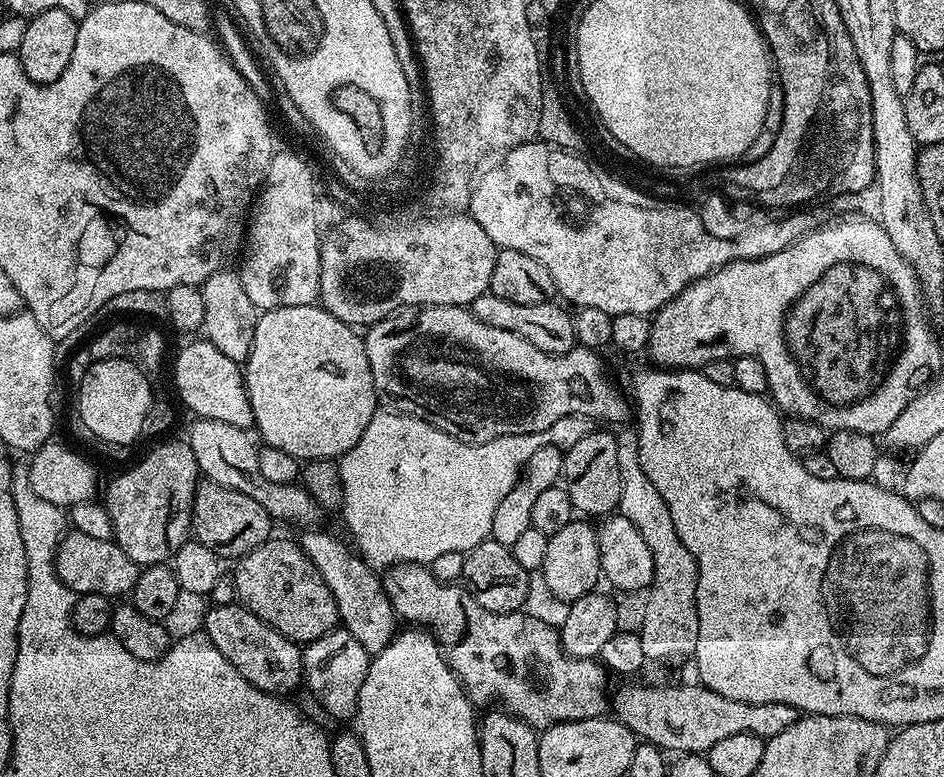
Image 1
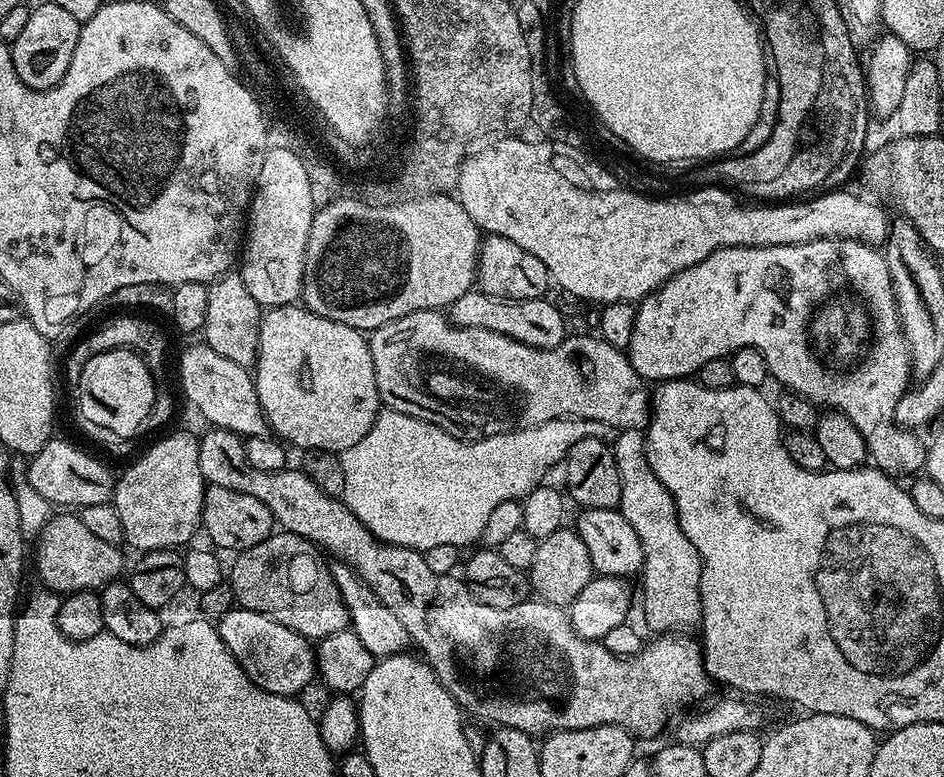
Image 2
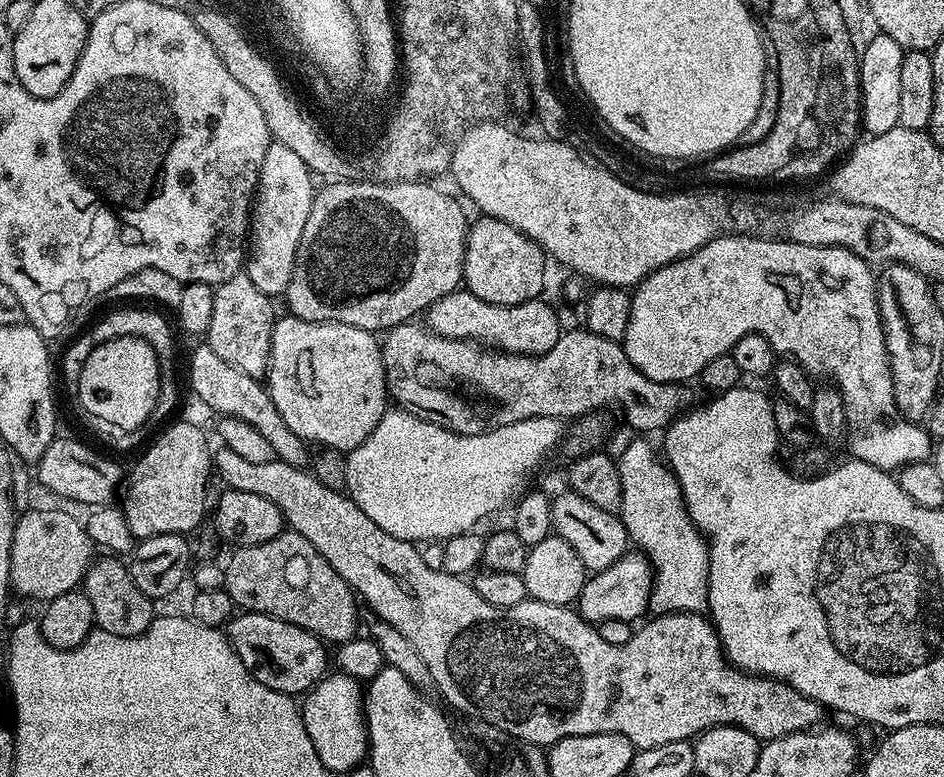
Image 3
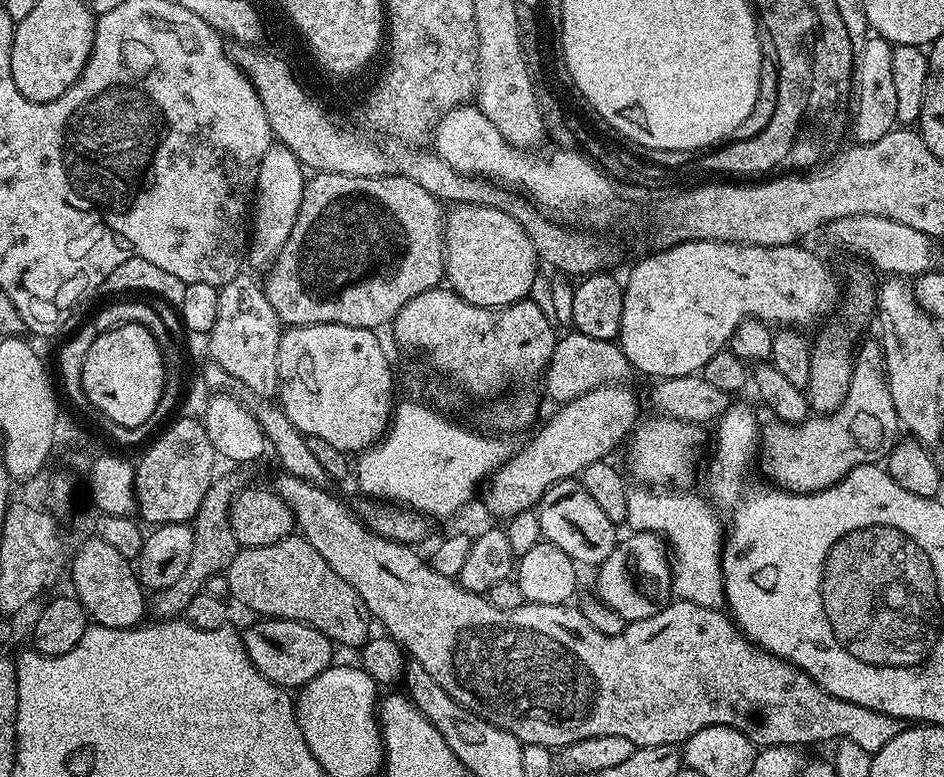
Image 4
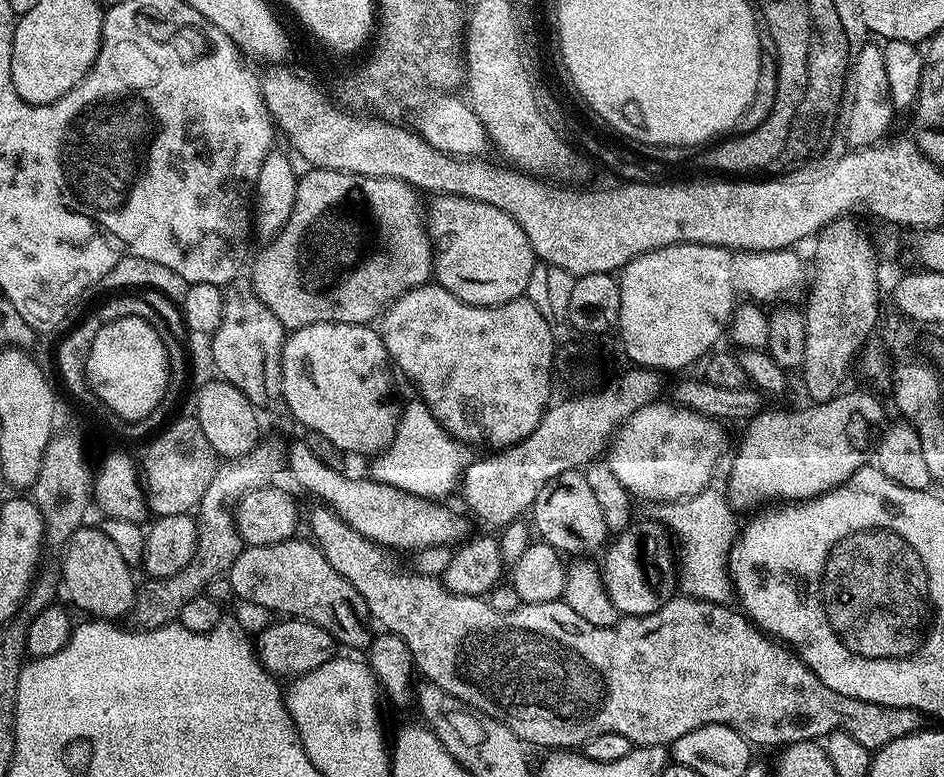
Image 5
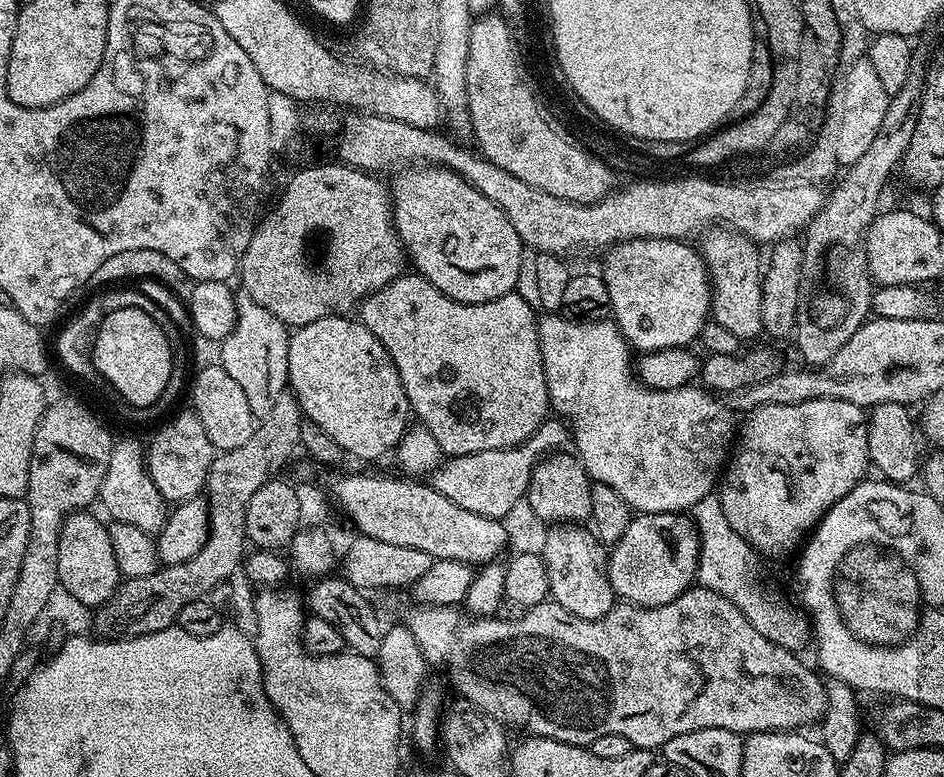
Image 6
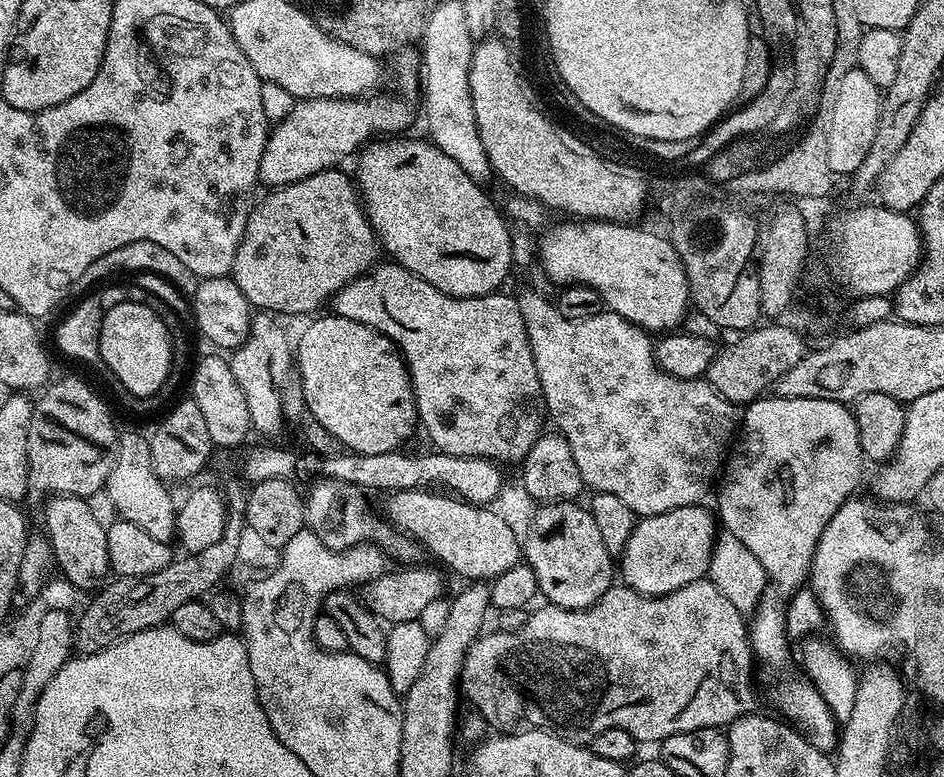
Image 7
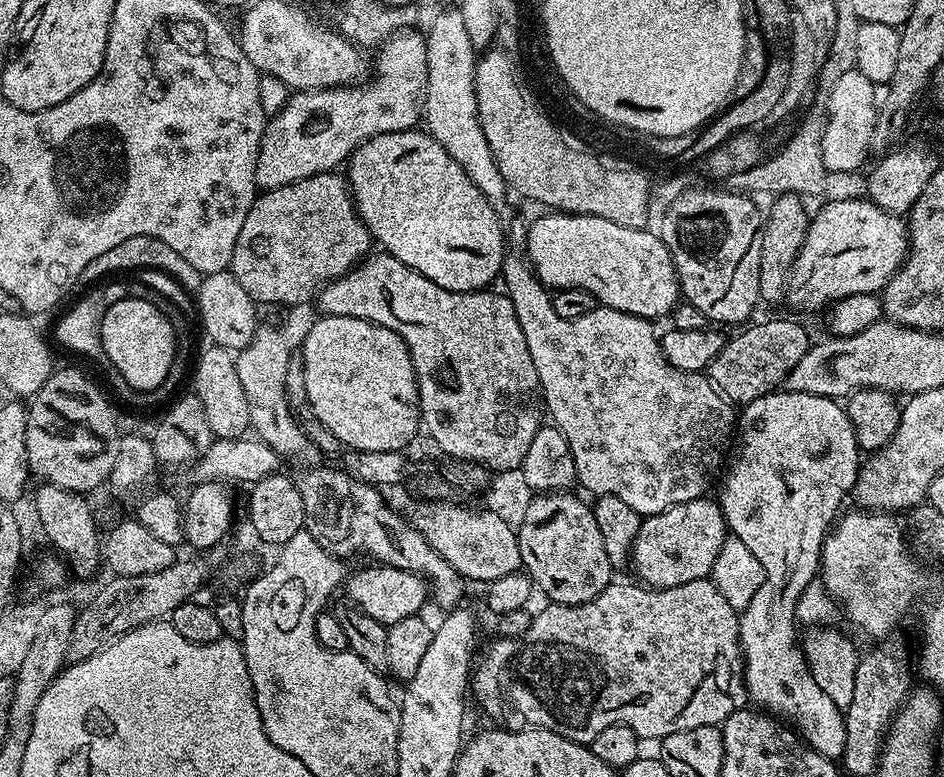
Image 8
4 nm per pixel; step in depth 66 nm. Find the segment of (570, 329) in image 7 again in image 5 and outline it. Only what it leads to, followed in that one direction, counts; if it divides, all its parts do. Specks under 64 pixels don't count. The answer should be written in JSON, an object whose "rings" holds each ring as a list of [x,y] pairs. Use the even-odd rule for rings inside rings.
{"rings":[[[657,402],[638,409],[615,429],[606,448],[607,468],[618,478],[624,489],[637,501],[664,500],[675,502],[689,500],[704,491],[713,483],[712,475],[716,472],[716,463],[724,452],[724,428],[719,420],[712,420],[690,408],[681,407],[675,402]]]}

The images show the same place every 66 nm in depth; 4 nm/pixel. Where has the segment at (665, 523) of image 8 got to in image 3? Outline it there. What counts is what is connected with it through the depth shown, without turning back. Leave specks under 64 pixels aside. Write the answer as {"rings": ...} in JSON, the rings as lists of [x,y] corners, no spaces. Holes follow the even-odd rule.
{"rings":[[[639,550],[624,553],[614,566],[589,575],[580,592],[578,611],[589,624],[599,626],[604,620],[627,620],[636,622],[643,612],[649,611],[648,603],[652,594],[652,563]]]}

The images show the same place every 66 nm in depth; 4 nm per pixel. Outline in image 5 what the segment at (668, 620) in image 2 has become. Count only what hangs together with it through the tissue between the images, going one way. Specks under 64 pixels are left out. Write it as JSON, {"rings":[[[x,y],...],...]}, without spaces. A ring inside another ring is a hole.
{"rings":[[[709,486],[689,500],[677,500],[669,503],[662,520],[670,529],[671,535],[678,541],[678,588],[685,596],[694,596],[697,600],[709,600],[715,604],[728,604],[734,585],[730,579],[730,557],[737,537],[732,530],[738,526],[737,513],[728,502],[727,495],[716,486]]]}

